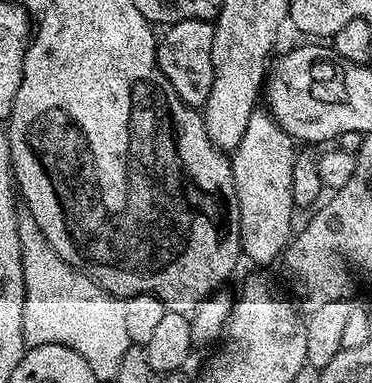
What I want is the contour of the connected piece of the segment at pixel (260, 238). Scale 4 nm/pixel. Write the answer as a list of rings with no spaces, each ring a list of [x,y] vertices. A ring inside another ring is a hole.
[[[256,110],[245,126],[245,135],[229,159],[239,207],[239,247],[255,264],[271,264],[282,257],[293,239],[291,219],[297,215],[293,202],[293,166],[296,141],[291,139],[270,111]]]

